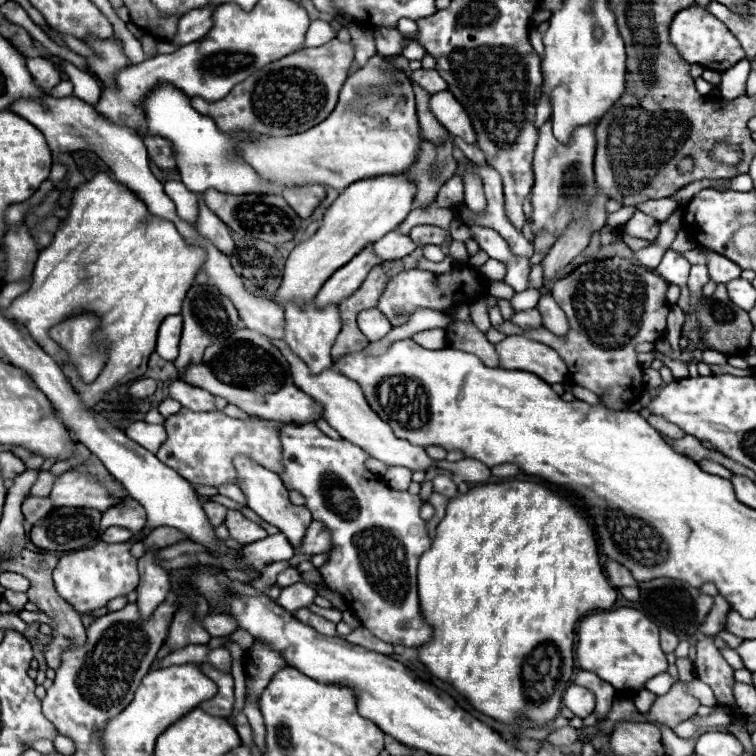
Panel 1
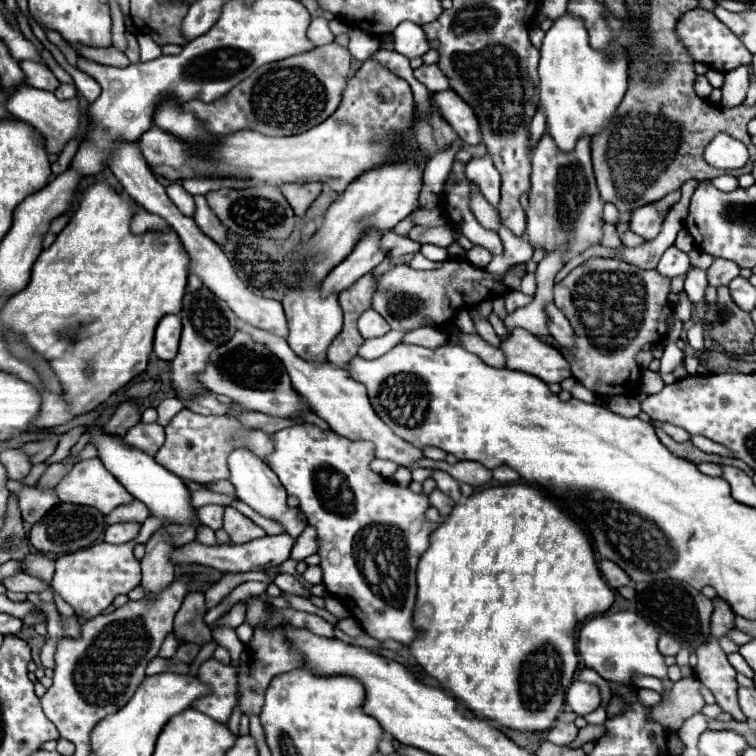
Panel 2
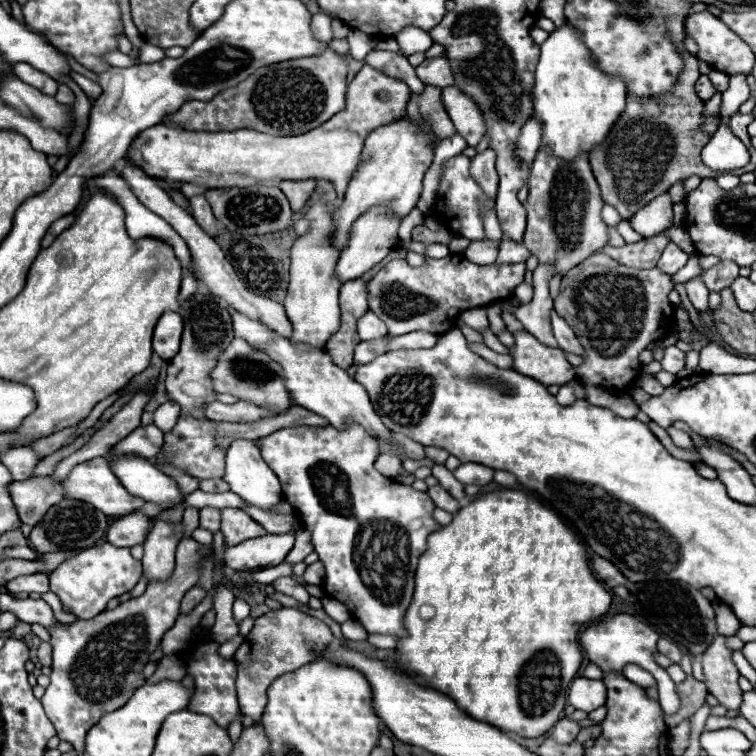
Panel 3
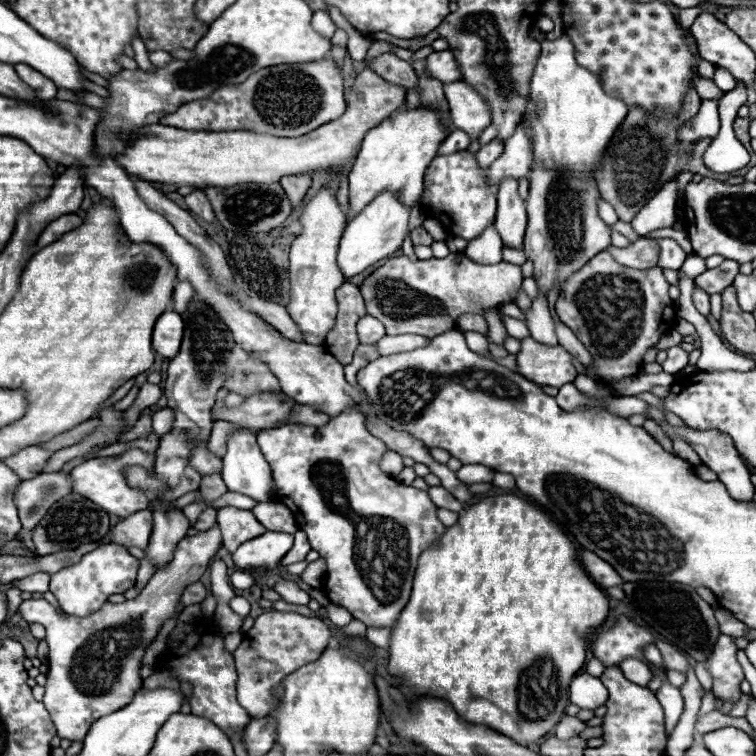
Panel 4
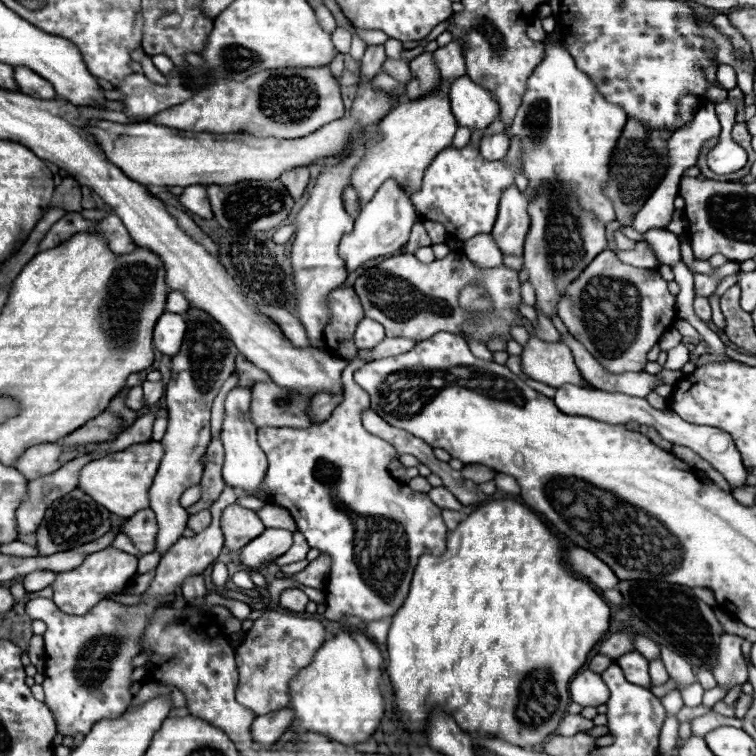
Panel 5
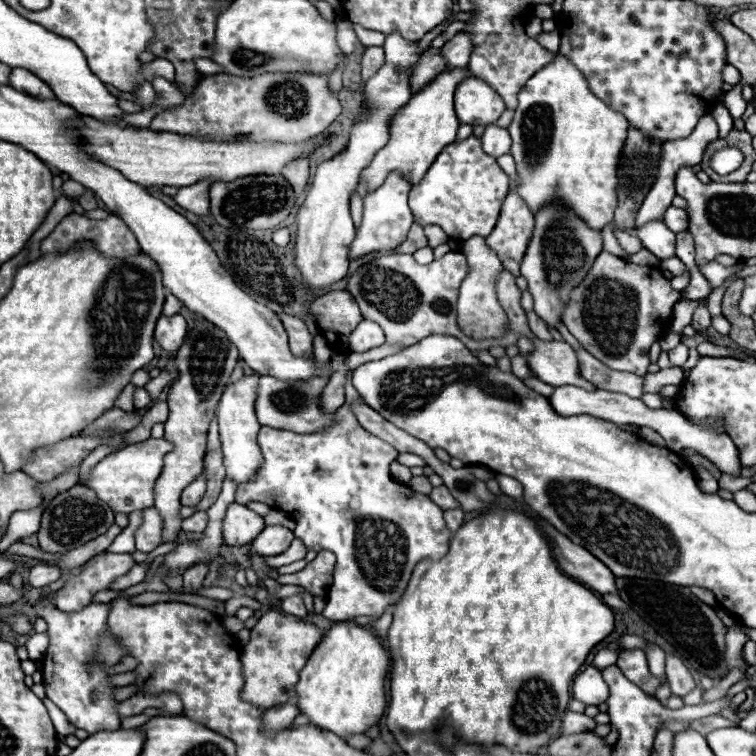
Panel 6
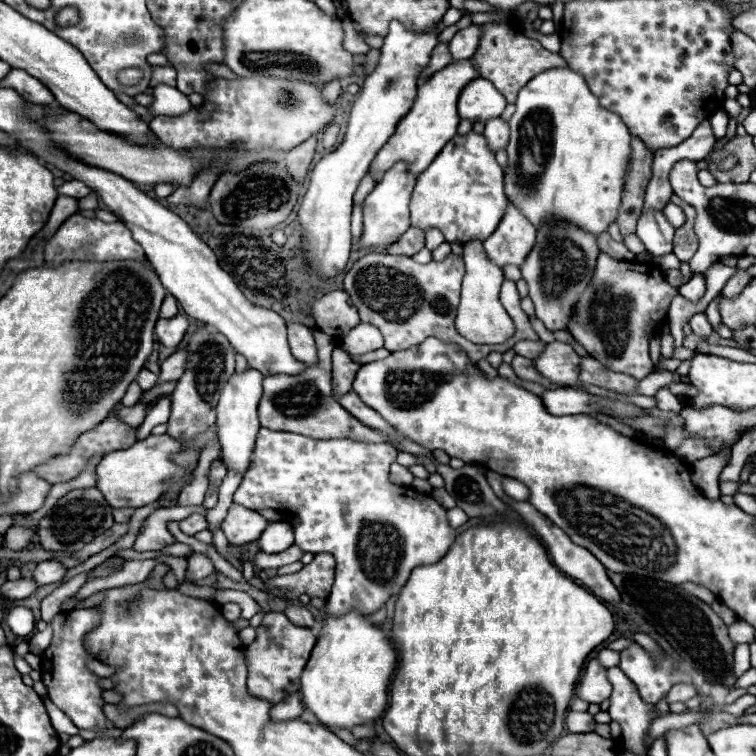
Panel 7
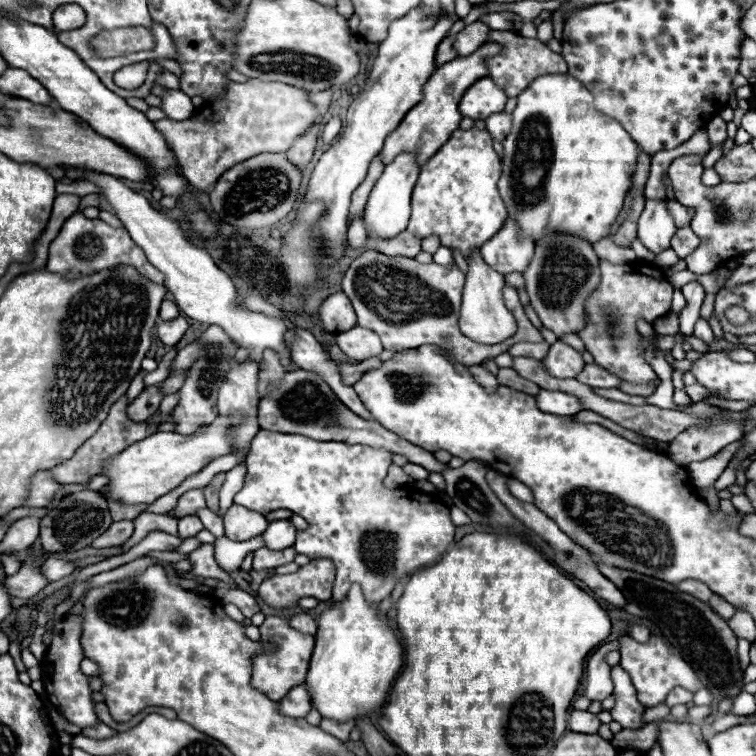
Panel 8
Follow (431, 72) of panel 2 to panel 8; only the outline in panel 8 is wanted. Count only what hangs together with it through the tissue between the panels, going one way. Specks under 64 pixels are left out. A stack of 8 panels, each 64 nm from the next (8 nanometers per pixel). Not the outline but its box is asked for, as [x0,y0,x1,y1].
[456,22,490,56]

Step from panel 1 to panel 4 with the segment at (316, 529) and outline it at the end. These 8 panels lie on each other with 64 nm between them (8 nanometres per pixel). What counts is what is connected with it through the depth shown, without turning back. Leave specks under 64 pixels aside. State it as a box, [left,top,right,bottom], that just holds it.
[280,532,310,566]

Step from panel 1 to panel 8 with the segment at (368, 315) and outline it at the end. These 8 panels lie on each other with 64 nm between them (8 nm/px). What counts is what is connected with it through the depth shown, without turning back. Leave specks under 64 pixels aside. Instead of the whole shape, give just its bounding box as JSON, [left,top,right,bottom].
[336,326,384,362]

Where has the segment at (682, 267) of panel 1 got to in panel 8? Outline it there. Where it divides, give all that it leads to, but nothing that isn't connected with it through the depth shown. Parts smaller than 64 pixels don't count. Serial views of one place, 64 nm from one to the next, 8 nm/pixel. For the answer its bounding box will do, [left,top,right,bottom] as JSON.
[638,200,676,254]

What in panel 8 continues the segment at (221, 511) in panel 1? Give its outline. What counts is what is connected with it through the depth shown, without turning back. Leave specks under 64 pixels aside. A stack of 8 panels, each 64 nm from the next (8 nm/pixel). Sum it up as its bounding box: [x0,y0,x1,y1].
[178,516,204,538]

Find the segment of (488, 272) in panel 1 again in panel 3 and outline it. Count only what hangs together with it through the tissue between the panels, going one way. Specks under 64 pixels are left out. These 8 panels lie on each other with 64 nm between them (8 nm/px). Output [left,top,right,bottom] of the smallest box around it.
[470,148,530,264]

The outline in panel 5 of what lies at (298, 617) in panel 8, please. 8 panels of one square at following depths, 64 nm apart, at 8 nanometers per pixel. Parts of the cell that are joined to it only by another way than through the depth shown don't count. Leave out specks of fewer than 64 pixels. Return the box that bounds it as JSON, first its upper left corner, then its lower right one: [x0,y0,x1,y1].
[280,590,308,612]

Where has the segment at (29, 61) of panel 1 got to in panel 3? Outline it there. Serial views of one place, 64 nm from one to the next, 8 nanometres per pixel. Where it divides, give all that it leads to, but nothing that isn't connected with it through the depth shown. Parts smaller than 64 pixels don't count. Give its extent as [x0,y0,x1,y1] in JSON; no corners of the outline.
[14,62,58,96]

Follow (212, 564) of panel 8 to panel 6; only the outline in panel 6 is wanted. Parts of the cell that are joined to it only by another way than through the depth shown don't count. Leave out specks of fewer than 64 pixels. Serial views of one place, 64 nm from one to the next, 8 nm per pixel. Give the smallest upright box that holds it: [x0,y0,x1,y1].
[184,564,208,590]

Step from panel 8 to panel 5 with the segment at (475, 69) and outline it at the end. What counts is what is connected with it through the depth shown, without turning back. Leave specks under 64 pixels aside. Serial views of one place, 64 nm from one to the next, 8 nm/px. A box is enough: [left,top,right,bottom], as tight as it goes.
[352,80,458,204]

